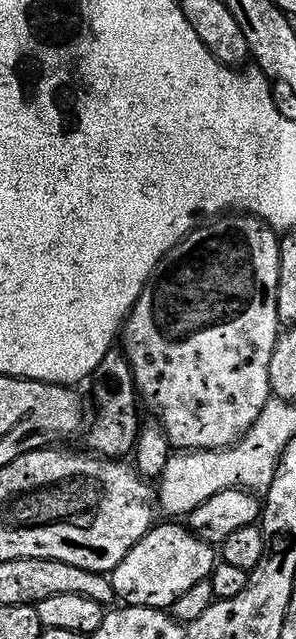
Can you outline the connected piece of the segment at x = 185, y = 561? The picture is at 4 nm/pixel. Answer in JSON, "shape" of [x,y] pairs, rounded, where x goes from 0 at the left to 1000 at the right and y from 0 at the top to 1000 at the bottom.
{"shape":[[[524,823],[517,831],[463,850],[378,895],[385,930],[429,950],[530,950],[574,953],[598,937],[615,937],[652,919],[699,911],[730,886],[730,862],[713,851],[679,845],[625,823]]]}

